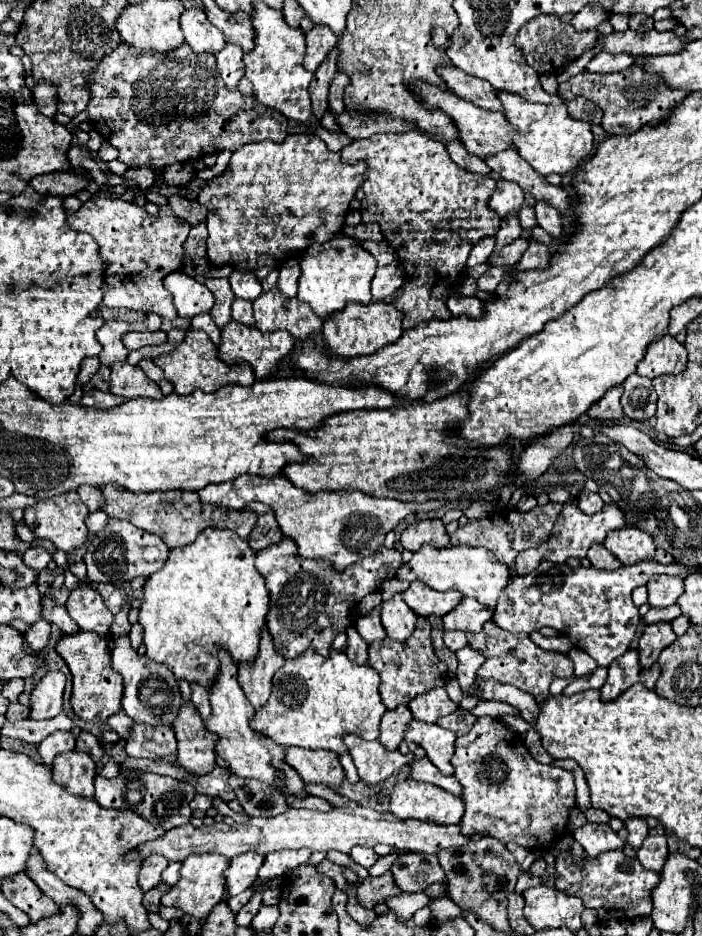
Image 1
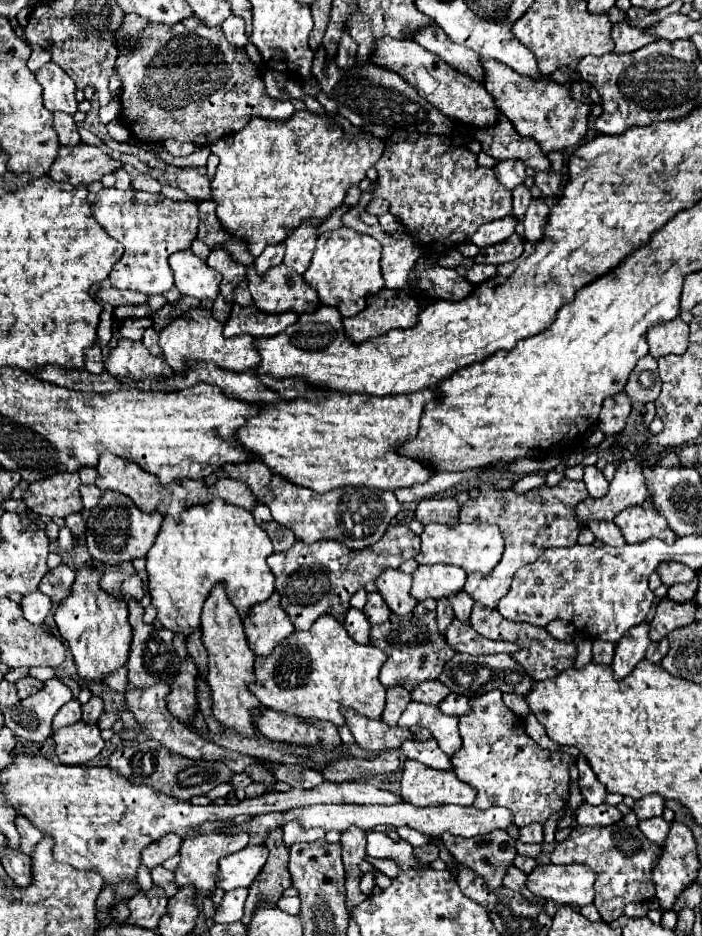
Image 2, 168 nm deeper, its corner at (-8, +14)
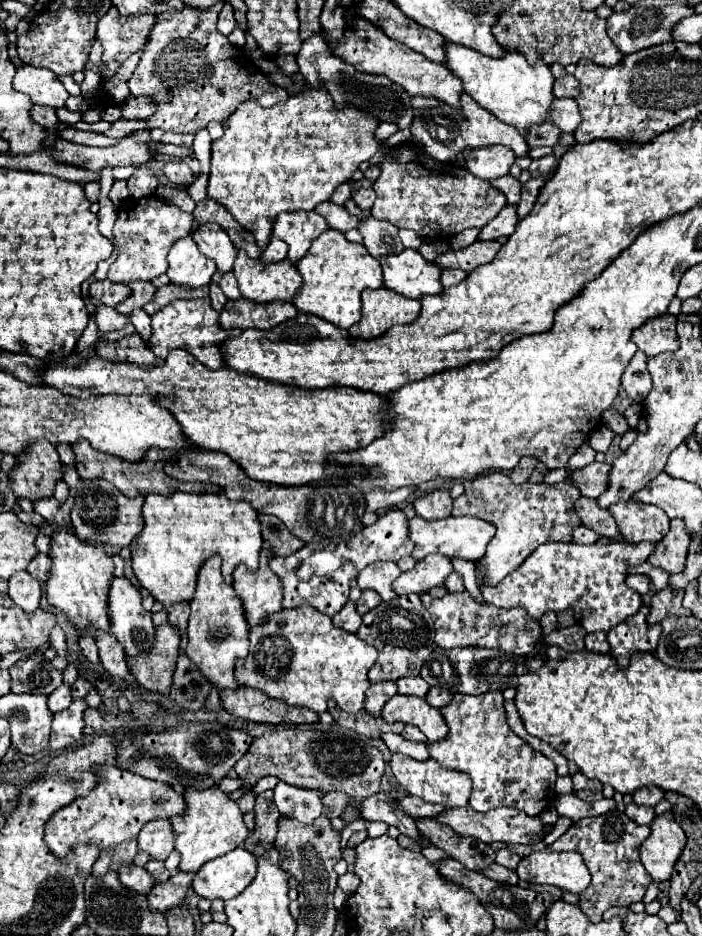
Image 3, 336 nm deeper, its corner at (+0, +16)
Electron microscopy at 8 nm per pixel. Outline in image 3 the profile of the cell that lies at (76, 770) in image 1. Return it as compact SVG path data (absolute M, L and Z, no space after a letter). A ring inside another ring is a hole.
M73 700L71 706L59 714L53 716L53 728L51 728L51 740L49 748L53 752L59 752L63 748L73 748L83 744L83 710L87 708L85 700Z

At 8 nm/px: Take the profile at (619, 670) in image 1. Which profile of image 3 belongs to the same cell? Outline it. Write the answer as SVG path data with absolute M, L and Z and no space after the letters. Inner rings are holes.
M643 604L637 614L629 616L629 620L623 620L617 628L613 628L607 634L607 640L611 644L611 654L615 656L621 668L629 664L631 654L653 652L658 646L662 627L660 624L647 626L647 620L645 620L647 614L649 614L649 608Z

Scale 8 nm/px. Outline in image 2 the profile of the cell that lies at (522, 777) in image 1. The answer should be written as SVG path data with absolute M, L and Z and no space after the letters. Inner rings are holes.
M491 690L471 698L471 714L459 718L463 746L451 756L455 774L477 790L475 808L485 810L495 804L505 806L513 814L515 826L547 822L569 802L569 768L577 762L575 756L541 750L525 732L521 718L515 716L501 700L501 690Z

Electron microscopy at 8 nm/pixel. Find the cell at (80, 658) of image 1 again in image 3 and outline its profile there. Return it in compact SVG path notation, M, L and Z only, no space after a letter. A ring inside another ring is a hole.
M55 530L51 536L51 570L47 578L47 600L51 606L59 608L69 620L75 624L77 632L87 632L87 624L109 630L107 616L107 592L109 580L113 578L113 560L103 550L103 546L95 546L87 540L77 538L71 530Z

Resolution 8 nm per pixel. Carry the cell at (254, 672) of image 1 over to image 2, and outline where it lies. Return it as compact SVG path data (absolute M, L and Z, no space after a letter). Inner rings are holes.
M277 592L267 602L255 604L249 620L245 620L243 624L247 642L255 658L267 658L273 648L281 644L281 640L293 634L293 624L289 622L289 616L281 610Z

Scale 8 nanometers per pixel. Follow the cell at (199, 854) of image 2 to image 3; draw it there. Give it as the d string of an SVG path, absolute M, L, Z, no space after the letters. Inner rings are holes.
M215 784L213 788L185 788L185 812L171 818L171 826L177 834L175 850L181 854L179 870L183 872L197 872L205 862L219 858L233 848L241 848L249 830L243 822L243 812L239 810L237 802L231 800L225 792L219 790Z

